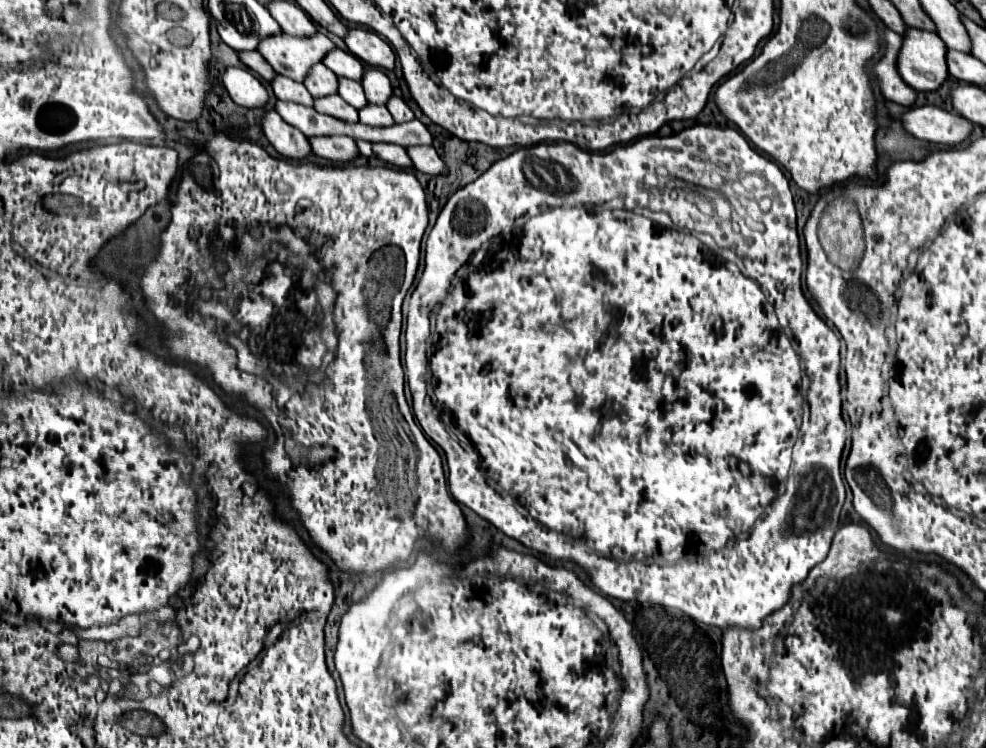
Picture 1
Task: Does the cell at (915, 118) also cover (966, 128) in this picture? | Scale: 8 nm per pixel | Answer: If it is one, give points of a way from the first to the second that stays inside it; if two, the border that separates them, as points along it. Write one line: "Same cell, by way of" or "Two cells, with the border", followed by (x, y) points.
Same cell, by way of (948, 138)

